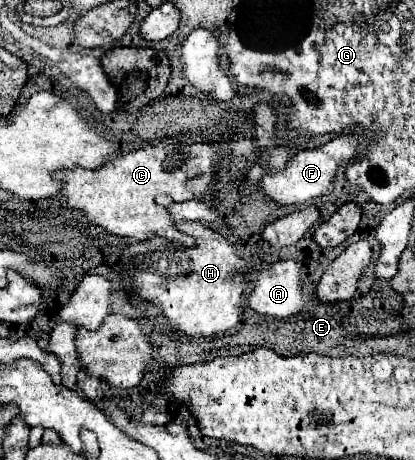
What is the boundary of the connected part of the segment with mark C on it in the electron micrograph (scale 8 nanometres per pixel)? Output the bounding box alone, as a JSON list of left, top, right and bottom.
[54,142,230,246]

